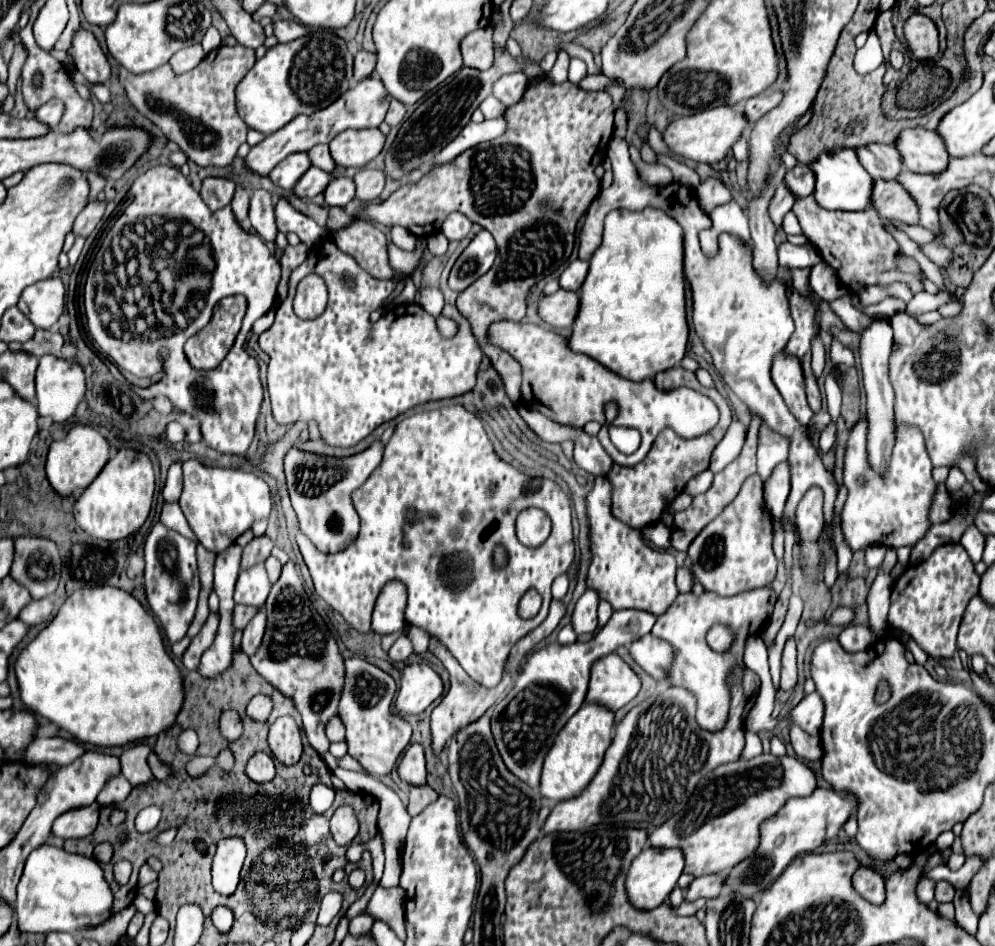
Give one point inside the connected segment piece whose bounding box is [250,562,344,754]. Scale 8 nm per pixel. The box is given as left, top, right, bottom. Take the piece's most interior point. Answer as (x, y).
(298, 655)

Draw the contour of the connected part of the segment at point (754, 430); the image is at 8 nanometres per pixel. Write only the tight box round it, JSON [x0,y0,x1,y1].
[672,412,762,550]

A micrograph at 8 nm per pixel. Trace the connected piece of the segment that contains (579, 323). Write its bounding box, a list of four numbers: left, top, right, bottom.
[568,208,688,382]

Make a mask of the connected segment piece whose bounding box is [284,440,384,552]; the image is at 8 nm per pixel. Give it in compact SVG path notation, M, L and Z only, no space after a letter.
M376 440L372 446L368 446L364 452L348 456L348 458L334 458L334 456L324 456L324 454L314 454L314 452L304 452L300 448L290 448L284 456L284 474L286 474L286 484L288 484L288 492L290 492L290 500L292 500L292 508L298 514L300 520L300 530L314 542L314 546L320 552L342 552L346 550L358 536L358 528L360 528L360 518L352 506L350 494L360 488L368 476L380 466L384 454L384 444L380 440Z

